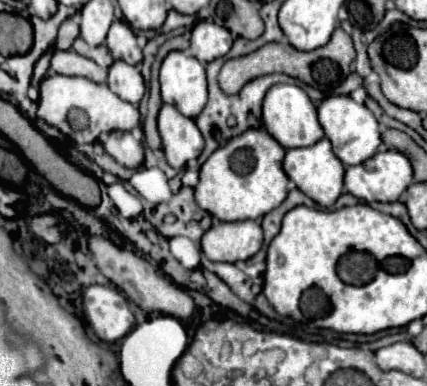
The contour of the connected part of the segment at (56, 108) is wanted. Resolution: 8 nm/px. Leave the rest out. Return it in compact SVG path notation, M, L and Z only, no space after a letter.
M52 75L40 83L38 117L44 119L48 125L60 129L64 135L68 135L76 143L94 143L98 141L100 133L132 131L134 127L140 125L138 109L132 103L126 103L118 95L114 95L108 89L108 85L98 85L98 83L92 83L90 79L66 77L66 75Z

